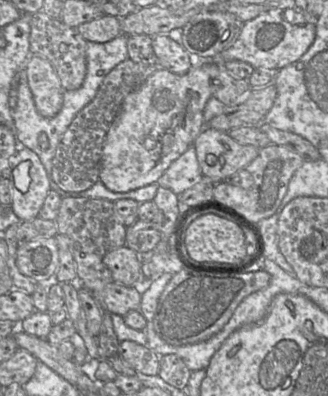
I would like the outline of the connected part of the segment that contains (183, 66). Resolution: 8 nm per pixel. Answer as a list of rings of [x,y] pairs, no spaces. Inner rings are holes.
[[[159,34],[152,38],[157,66],[183,75],[191,69],[190,55],[175,35]]]

